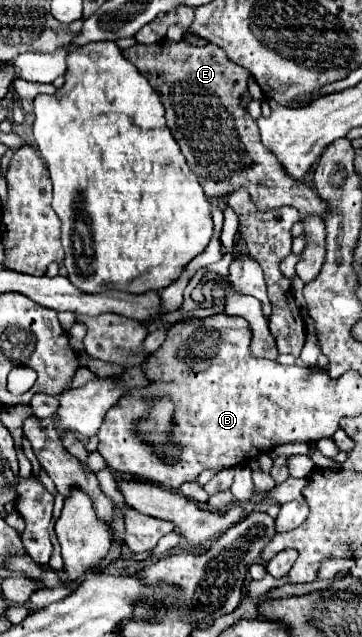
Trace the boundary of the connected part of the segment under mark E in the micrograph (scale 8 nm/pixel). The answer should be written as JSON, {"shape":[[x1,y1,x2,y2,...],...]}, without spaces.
{"shape":[[160,40,156,44,134,44,132,48,122,50,124,58,130,60,142,76,148,78,150,86,154,92,158,92,162,106,166,108,166,124,178,142,182,154,186,156,190,168,202,180,202,188,208,198,224,198,232,190,246,188,254,200,258,200,258,208,282,208,282,206,292,206,300,212,300,216,310,218,318,216,326,220,326,212,330,206,304,182,296,182,290,178,286,172,282,172,278,158,274,152,270,152,262,142,260,142,260,132,252,116,240,106,240,96,248,90,248,78,250,74,246,68,234,64,222,48,214,44,206,46,194,46,184,40,172,42,172,40]]}

